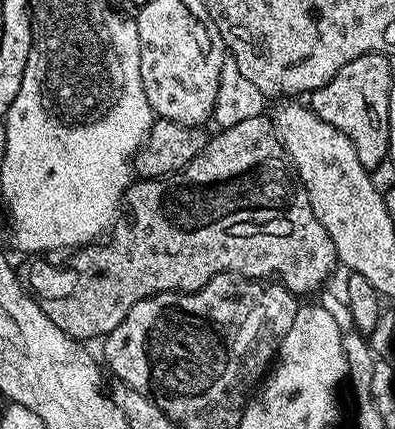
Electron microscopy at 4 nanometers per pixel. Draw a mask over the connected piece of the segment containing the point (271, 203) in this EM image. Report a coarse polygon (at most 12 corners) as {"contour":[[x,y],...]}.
{"contour":[[269,114],[131,182],[127,247],[24,283],[101,340],[215,275],[295,296],[339,266]]}

